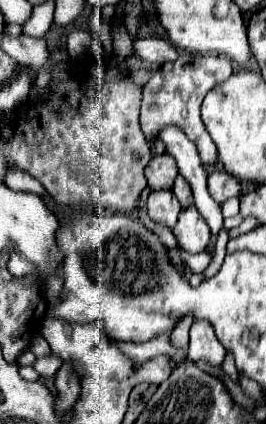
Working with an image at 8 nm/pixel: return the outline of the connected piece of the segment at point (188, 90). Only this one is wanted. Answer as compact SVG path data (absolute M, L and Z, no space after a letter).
M185 52L179 54L175 62L165 62L153 78L143 86L143 98L141 98L141 128L143 134L155 134L157 126L165 124L177 124L187 134L187 138L197 146L201 162L205 166L213 166L217 162L217 146L209 132L205 130L205 124L201 122L199 108L201 102L210 90L225 82L231 76L231 62L223 56L209 56L209 54L193 54L189 60L185 60Z

